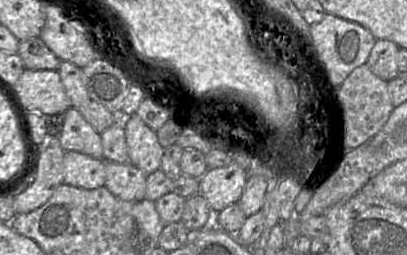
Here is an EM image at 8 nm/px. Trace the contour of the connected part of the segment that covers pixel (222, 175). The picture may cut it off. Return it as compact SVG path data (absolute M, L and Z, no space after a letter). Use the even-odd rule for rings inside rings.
M236 163L205 172L199 179L199 189L212 209L213 216L227 206L239 202L246 181L247 173Z

